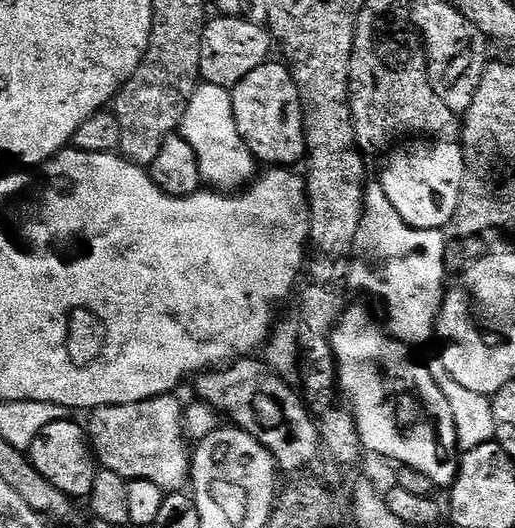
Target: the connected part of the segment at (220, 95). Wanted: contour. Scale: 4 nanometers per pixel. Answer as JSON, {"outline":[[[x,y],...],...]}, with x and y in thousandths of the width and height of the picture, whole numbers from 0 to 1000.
{"outline":[[[406,155],[383,161],[361,205],[361,220],[350,229],[348,252],[357,256],[369,280],[384,288],[384,318],[392,318],[392,333],[406,354],[427,364],[458,364],[499,335],[499,303],[485,280],[478,280],[470,258],[462,258],[462,235],[454,235],[454,197],[445,165]]]}

